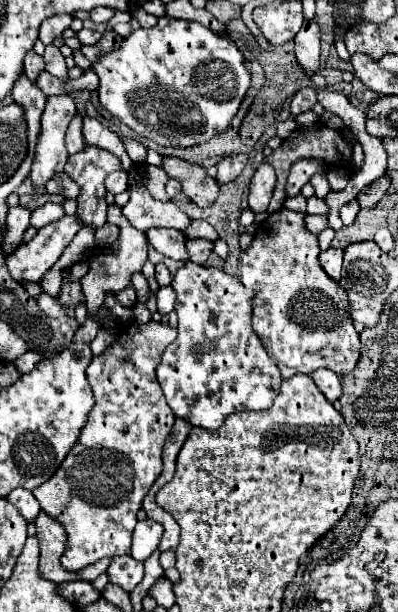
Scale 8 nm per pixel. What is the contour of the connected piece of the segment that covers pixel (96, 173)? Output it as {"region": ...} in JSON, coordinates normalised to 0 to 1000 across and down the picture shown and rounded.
{"region":[[[211,240],[201,250],[171,257],[171,266],[161,273],[161,279],[201,302],[201,322],[196,322],[196,345],[191,355],[201,361],[206,371],[226,371],[226,374],[246,374],[266,364],[266,306],[261,306],[261,292],[271,289],[271,283],[281,279],[302,279],[307,266],[291,253],[281,253],[276,247],[246,243],[246,240]]]}

